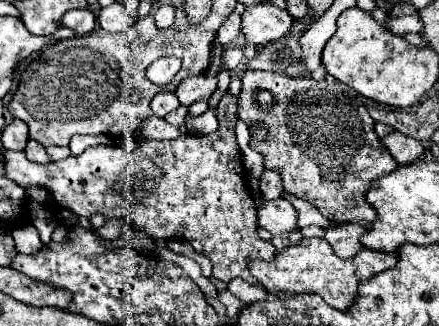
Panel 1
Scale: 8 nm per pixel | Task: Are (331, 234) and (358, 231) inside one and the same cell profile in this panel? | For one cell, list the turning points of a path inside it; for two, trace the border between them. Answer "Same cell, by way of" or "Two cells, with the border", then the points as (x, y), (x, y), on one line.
Same cell, by way of (351, 234)

